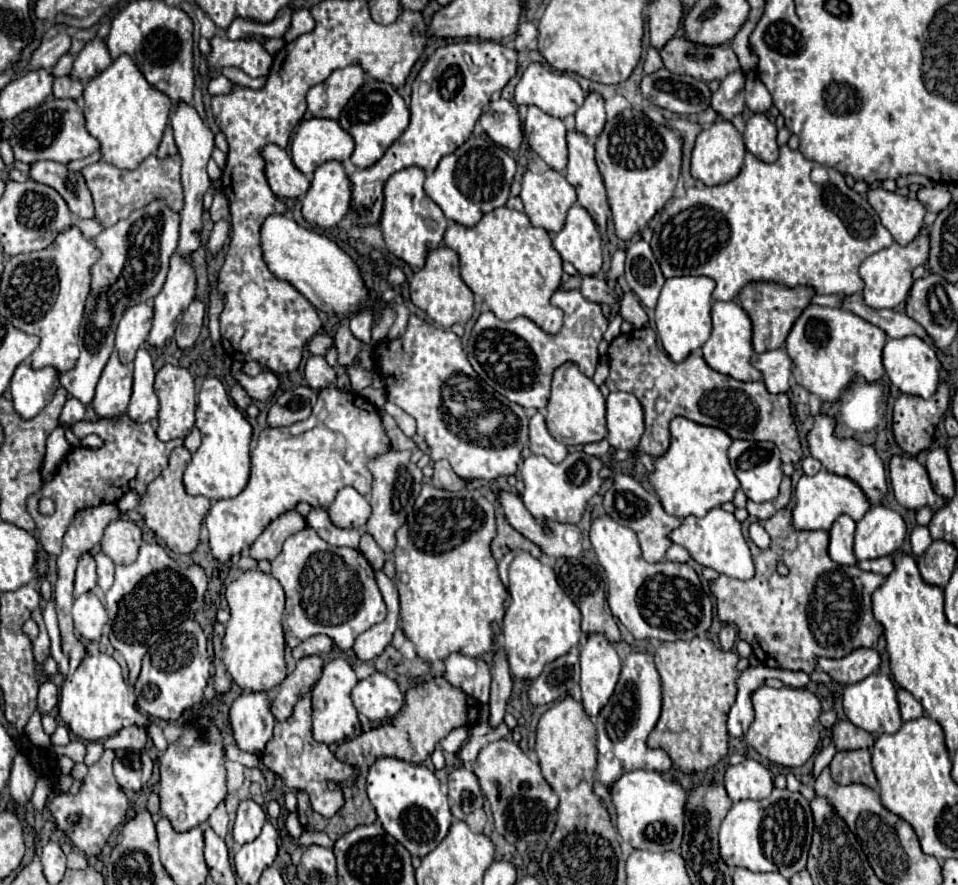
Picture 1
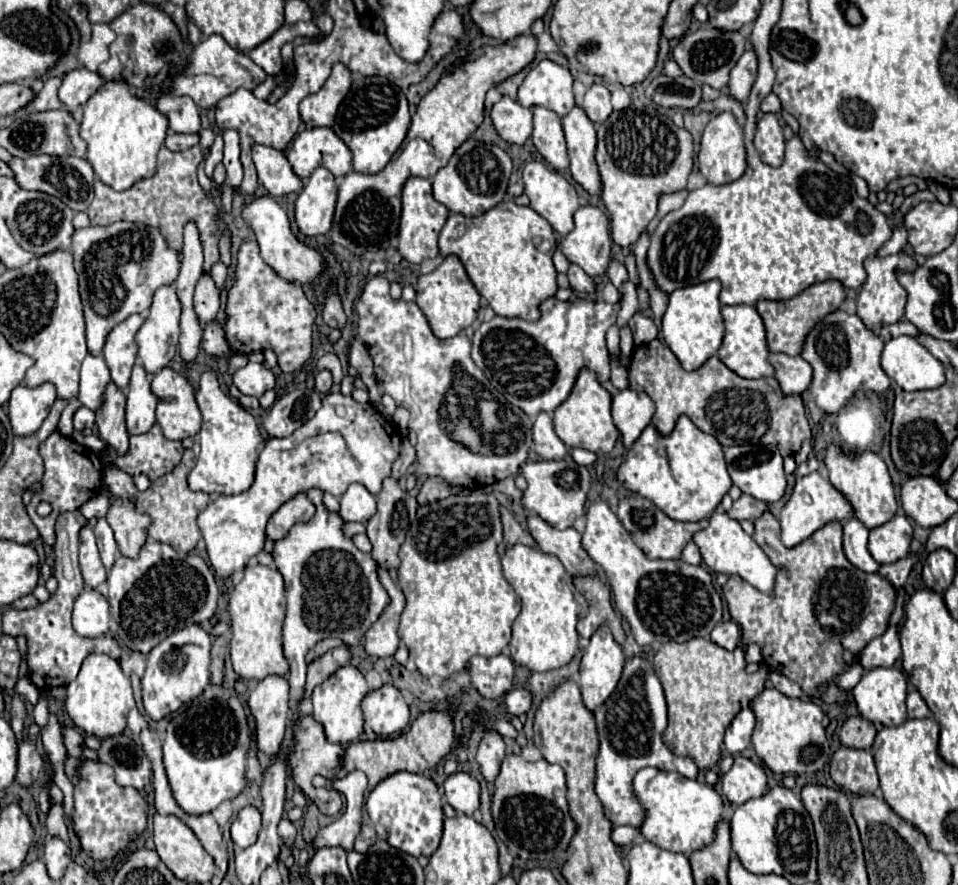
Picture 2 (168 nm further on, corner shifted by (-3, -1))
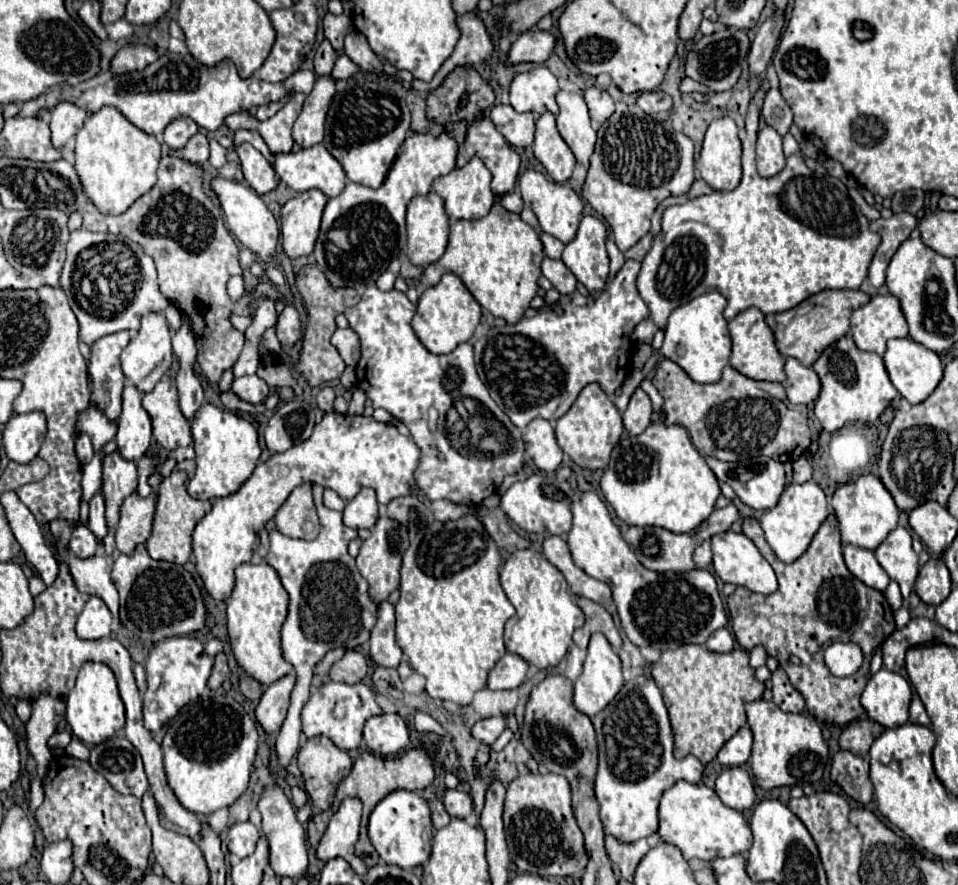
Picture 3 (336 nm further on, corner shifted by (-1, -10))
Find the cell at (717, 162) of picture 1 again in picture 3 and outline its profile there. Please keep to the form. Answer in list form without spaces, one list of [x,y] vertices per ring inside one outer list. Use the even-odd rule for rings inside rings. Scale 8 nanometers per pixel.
[[[714,119],[706,131],[696,169],[712,189],[732,191],[738,187],[742,177],[740,153],[742,145],[738,139],[738,127],[734,119]]]

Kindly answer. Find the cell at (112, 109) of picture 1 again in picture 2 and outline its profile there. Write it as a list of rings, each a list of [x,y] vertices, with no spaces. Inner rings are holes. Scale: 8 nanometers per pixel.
[[[104,82],[104,86],[86,102],[80,136],[88,144],[88,160],[98,178],[114,190],[126,190],[134,182],[148,178],[156,170],[156,154],[164,144],[168,130],[166,116],[142,102],[126,82]]]

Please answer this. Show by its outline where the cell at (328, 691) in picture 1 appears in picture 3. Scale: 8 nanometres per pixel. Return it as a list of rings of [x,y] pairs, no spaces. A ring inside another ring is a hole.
[[[328,681],[324,683],[316,693],[310,695],[306,705],[302,707],[302,733],[312,739],[316,735],[326,735],[336,747],[350,751],[356,749],[362,741],[362,727],[368,717],[380,715],[382,709],[374,701],[374,691],[372,687],[364,683],[348,685],[348,683],[338,683],[338,681]]]

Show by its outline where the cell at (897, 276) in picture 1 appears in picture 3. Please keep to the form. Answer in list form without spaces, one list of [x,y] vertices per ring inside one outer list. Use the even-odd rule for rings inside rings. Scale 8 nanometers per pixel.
[[[874,295],[870,303],[852,313],[850,335],[860,351],[884,355],[888,339],[908,337],[908,325],[904,323],[898,299],[892,295]]]

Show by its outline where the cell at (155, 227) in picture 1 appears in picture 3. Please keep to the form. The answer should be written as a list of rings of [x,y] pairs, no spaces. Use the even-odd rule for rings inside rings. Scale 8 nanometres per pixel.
[[[76,229],[70,233],[70,241],[66,245],[68,255],[64,261],[64,269],[60,275],[60,287],[64,289],[68,303],[78,319],[80,325],[80,339],[86,345],[92,345],[96,339],[104,337],[104,335],[112,335],[118,331],[138,331],[140,327],[140,319],[144,315],[148,315],[148,311],[156,311],[162,313],[170,301],[160,293],[158,283],[156,283],[156,267],[152,257],[144,255],[142,247],[122,235],[106,235],[106,233],[90,233],[86,229]],[[100,243],[110,243],[112,245],[112,263],[114,263],[114,273],[108,277],[110,283],[110,297],[96,297],[96,295],[84,295],[82,291],[82,271],[84,265],[80,261],[80,253],[96,247]]]

